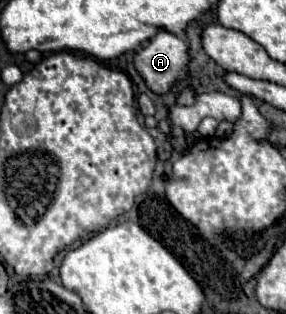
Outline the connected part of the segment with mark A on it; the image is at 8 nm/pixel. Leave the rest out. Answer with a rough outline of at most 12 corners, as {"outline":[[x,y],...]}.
{"outline":[[160,31],[134,57],[156,93],[184,77],[186,43]]}

